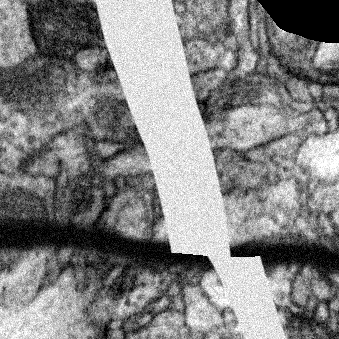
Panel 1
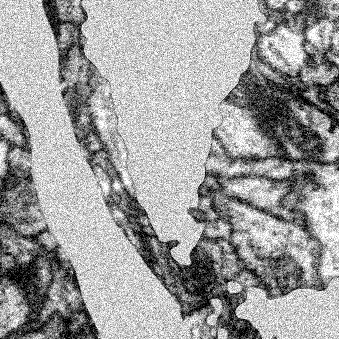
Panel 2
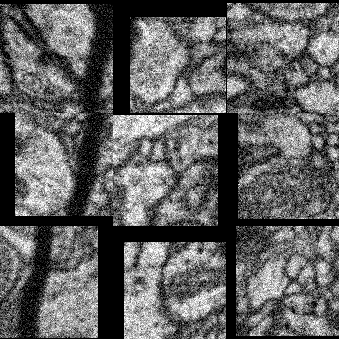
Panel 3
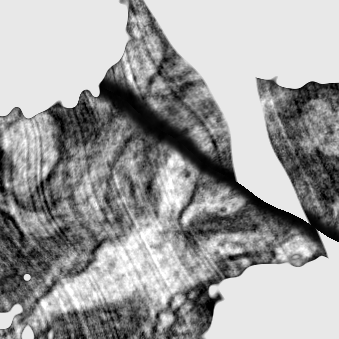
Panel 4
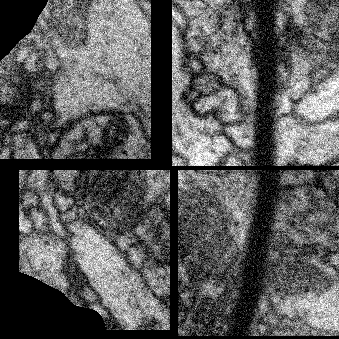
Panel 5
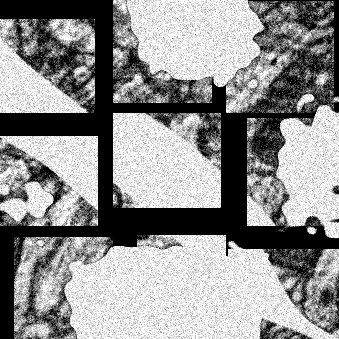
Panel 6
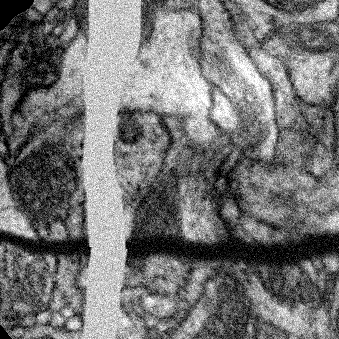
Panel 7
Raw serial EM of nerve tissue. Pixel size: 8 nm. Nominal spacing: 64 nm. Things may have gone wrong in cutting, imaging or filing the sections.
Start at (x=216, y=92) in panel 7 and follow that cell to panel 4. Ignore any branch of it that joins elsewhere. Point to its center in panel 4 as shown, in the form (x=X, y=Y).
(x=132, y=161)

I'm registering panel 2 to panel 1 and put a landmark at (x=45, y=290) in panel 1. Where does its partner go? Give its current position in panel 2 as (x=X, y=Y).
(x=320, y=232)

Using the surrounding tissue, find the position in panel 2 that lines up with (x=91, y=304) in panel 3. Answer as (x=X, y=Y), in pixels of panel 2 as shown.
(x=338, y=192)

